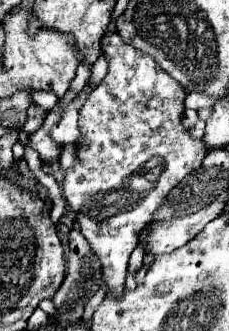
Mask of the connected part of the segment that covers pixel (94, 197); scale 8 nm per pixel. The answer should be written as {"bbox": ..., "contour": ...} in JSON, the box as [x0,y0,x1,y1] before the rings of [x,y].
{"bbox":[63,34,207,298],"contour":[[[119,34],[105,36],[101,46],[109,72],[79,110],[81,138],[75,142],[77,162],[65,172],[63,188],[65,198],[81,226],[81,234],[89,240],[91,250],[101,260],[107,294],[117,294],[119,298],[121,290],[125,290],[127,262],[137,246],[137,234],[153,220],[153,214],[165,200],[165,194],[201,166],[207,150],[201,140],[193,140],[181,124],[185,112],[185,90],[167,72],[163,72],[149,54],[125,44]]]}

